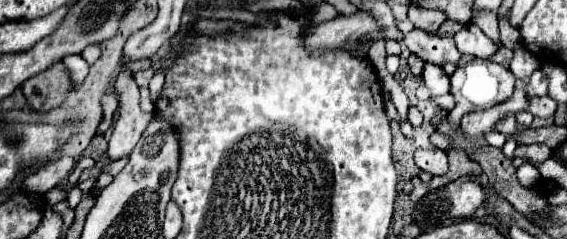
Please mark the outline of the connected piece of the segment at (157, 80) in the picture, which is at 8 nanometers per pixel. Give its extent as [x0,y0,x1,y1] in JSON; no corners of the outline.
[149,70,165,105]

